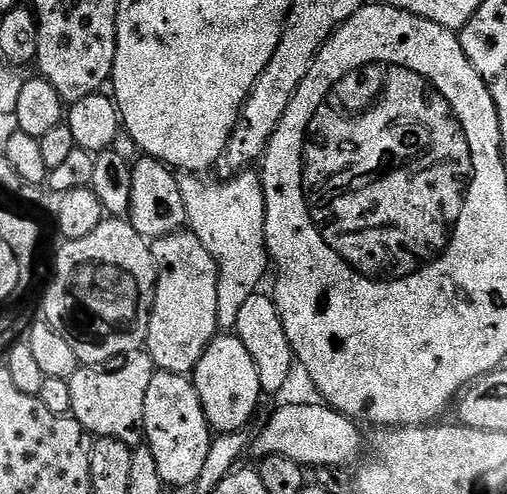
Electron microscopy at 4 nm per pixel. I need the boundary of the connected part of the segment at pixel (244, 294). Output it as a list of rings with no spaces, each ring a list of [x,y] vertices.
[[[177,170],[175,177],[184,195],[186,225],[208,247],[208,255],[218,268],[218,298],[216,319],[222,331],[233,330],[236,315],[244,303],[259,292],[266,268],[271,268],[270,254],[266,251],[266,204],[262,178],[257,172],[235,173],[229,179],[215,180],[215,185],[201,185],[197,174]]]

